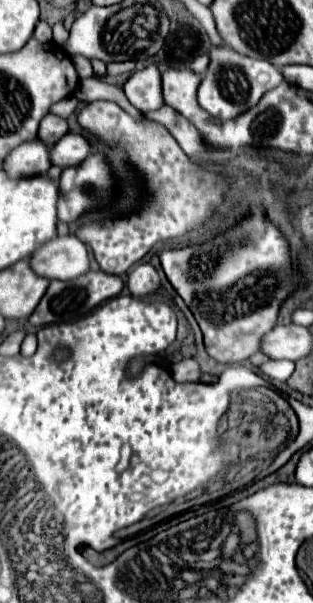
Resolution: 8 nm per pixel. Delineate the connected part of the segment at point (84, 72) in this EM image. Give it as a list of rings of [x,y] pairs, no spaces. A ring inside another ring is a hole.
[[[74,56],[72,60],[74,60],[74,66],[78,68],[78,76],[80,76],[80,78],[90,78],[90,76],[94,76],[88,58],[84,58],[84,56]]]

